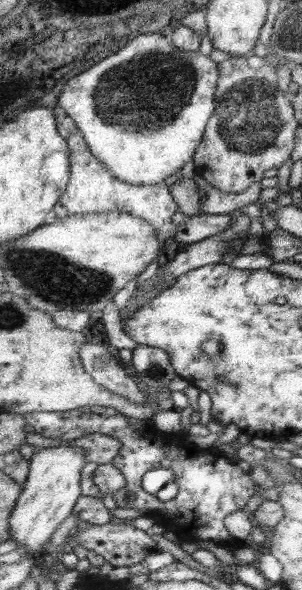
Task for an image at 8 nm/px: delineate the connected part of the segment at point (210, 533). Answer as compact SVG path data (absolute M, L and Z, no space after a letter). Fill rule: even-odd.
M87 406L62 413L31 412L25 414L28 424L43 436L58 439L61 434L67 434L69 430L78 428L84 429L87 434L101 433L123 441L123 448L112 463L122 470L127 479L127 486L112 496L116 506L151 510L151 516L155 518L155 522L173 530L179 543L205 540L229 550L232 550L234 546L250 546L257 553L268 552L263 547L265 536L267 536L263 526L257 523L249 540L233 538L225 526L225 518L233 512L244 510L245 504L256 495L255 489L257 490L258 486L251 479L248 471L241 470L235 462L225 456L217 458L213 454L203 454L201 448L187 441L186 434L183 432L172 435L153 427L149 430L140 430L129 419L115 407L101 406ZM155 468L175 470L175 478L181 488L175 498L164 501L154 494L149 494L143 488L143 477ZM129 496L135 496L135 500L127 500ZM164 512L168 513L168 519L156 519L156 515L164 516Z

